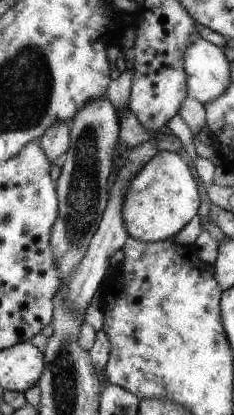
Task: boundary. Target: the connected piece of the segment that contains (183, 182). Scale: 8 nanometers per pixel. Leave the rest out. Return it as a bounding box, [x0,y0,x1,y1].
[120,151,200,242]

